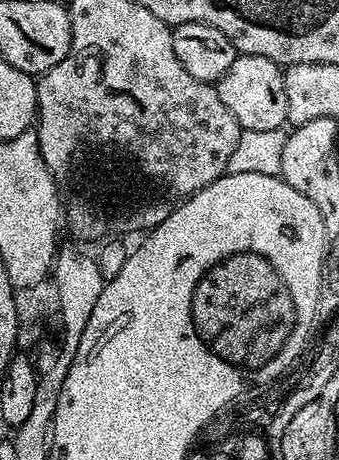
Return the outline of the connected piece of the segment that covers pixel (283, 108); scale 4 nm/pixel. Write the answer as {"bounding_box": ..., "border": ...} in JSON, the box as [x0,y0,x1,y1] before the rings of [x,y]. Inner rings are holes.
{"bounding_box":[216,53,288,131],"border":[[[247,53],[235,56],[232,67],[216,82],[220,103],[236,115],[243,129],[272,131],[287,124],[288,95],[284,95],[283,70],[272,59]]]}

